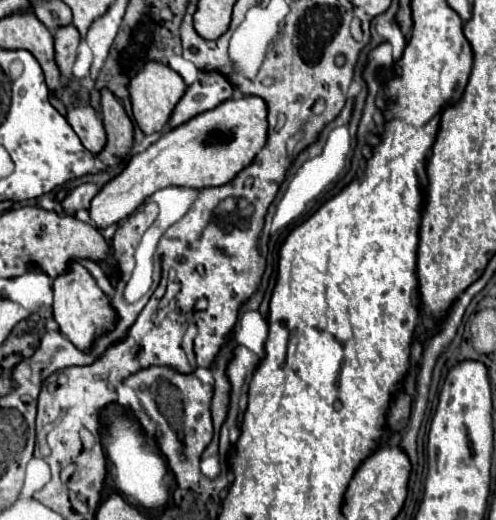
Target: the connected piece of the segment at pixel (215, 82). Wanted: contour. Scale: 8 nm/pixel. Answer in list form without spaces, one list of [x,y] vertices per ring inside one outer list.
[[[200,73],[198,81],[188,87],[180,103],[176,105],[170,123],[182,125],[188,119],[196,117],[198,113],[204,113],[208,109],[214,109],[222,101],[230,99],[234,95],[234,85],[226,79],[222,73]]]

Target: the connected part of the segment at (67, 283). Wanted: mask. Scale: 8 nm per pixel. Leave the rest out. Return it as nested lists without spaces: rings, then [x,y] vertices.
[[[72,263],[68,273],[54,279],[54,319],[60,331],[82,351],[92,349],[94,341],[104,333],[110,333],[118,323],[118,313],[110,305],[110,299],[96,285],[94,277],[80,263]]]

